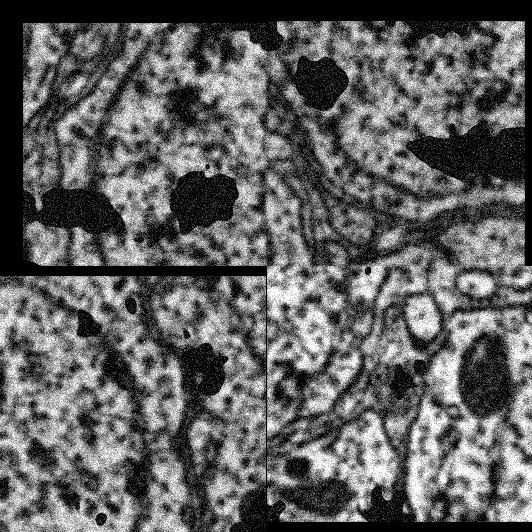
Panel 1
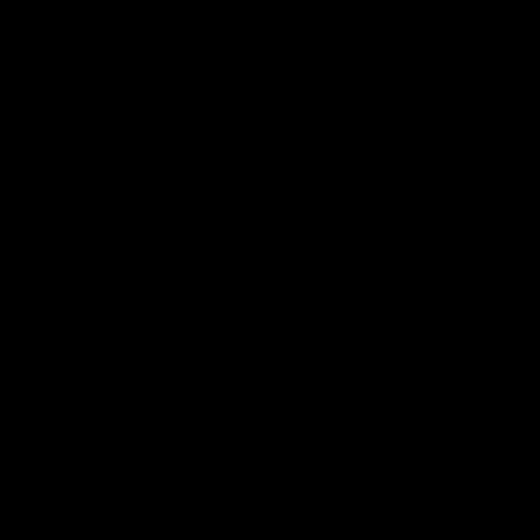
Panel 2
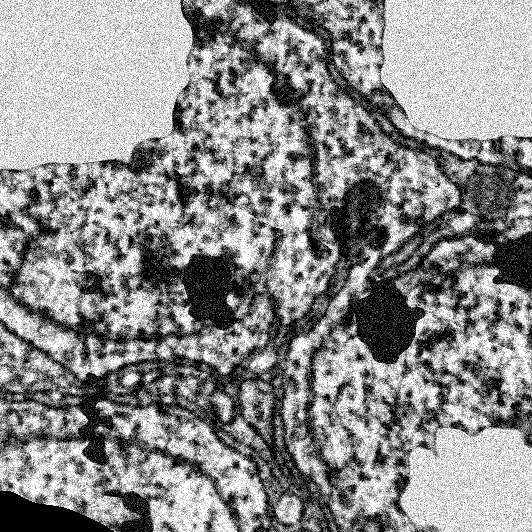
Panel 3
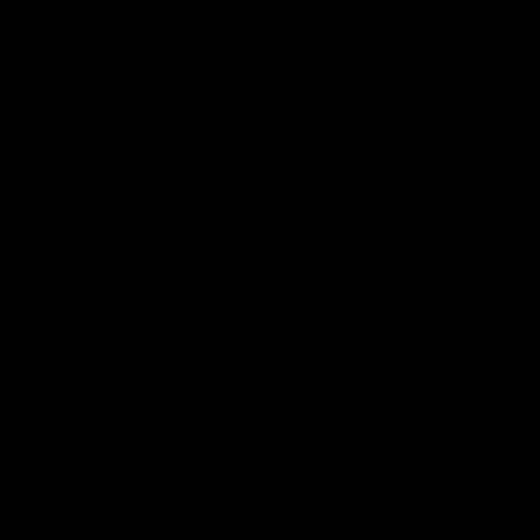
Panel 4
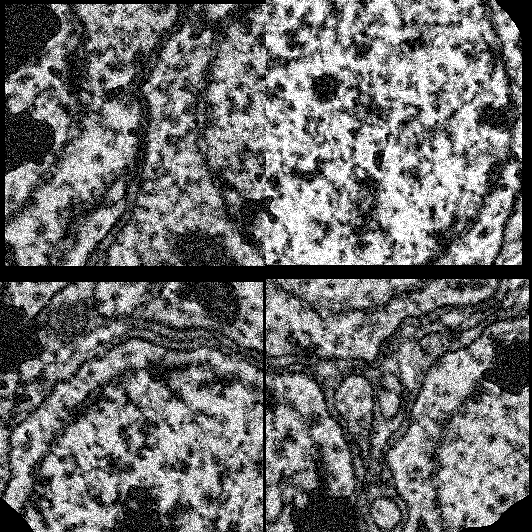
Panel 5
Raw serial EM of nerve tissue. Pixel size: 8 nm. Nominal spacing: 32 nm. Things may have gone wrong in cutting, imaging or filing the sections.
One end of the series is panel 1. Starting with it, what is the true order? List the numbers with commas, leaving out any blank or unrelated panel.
1, 3, 5

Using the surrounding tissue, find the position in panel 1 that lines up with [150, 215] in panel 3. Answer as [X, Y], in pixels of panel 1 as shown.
[233, 142]

